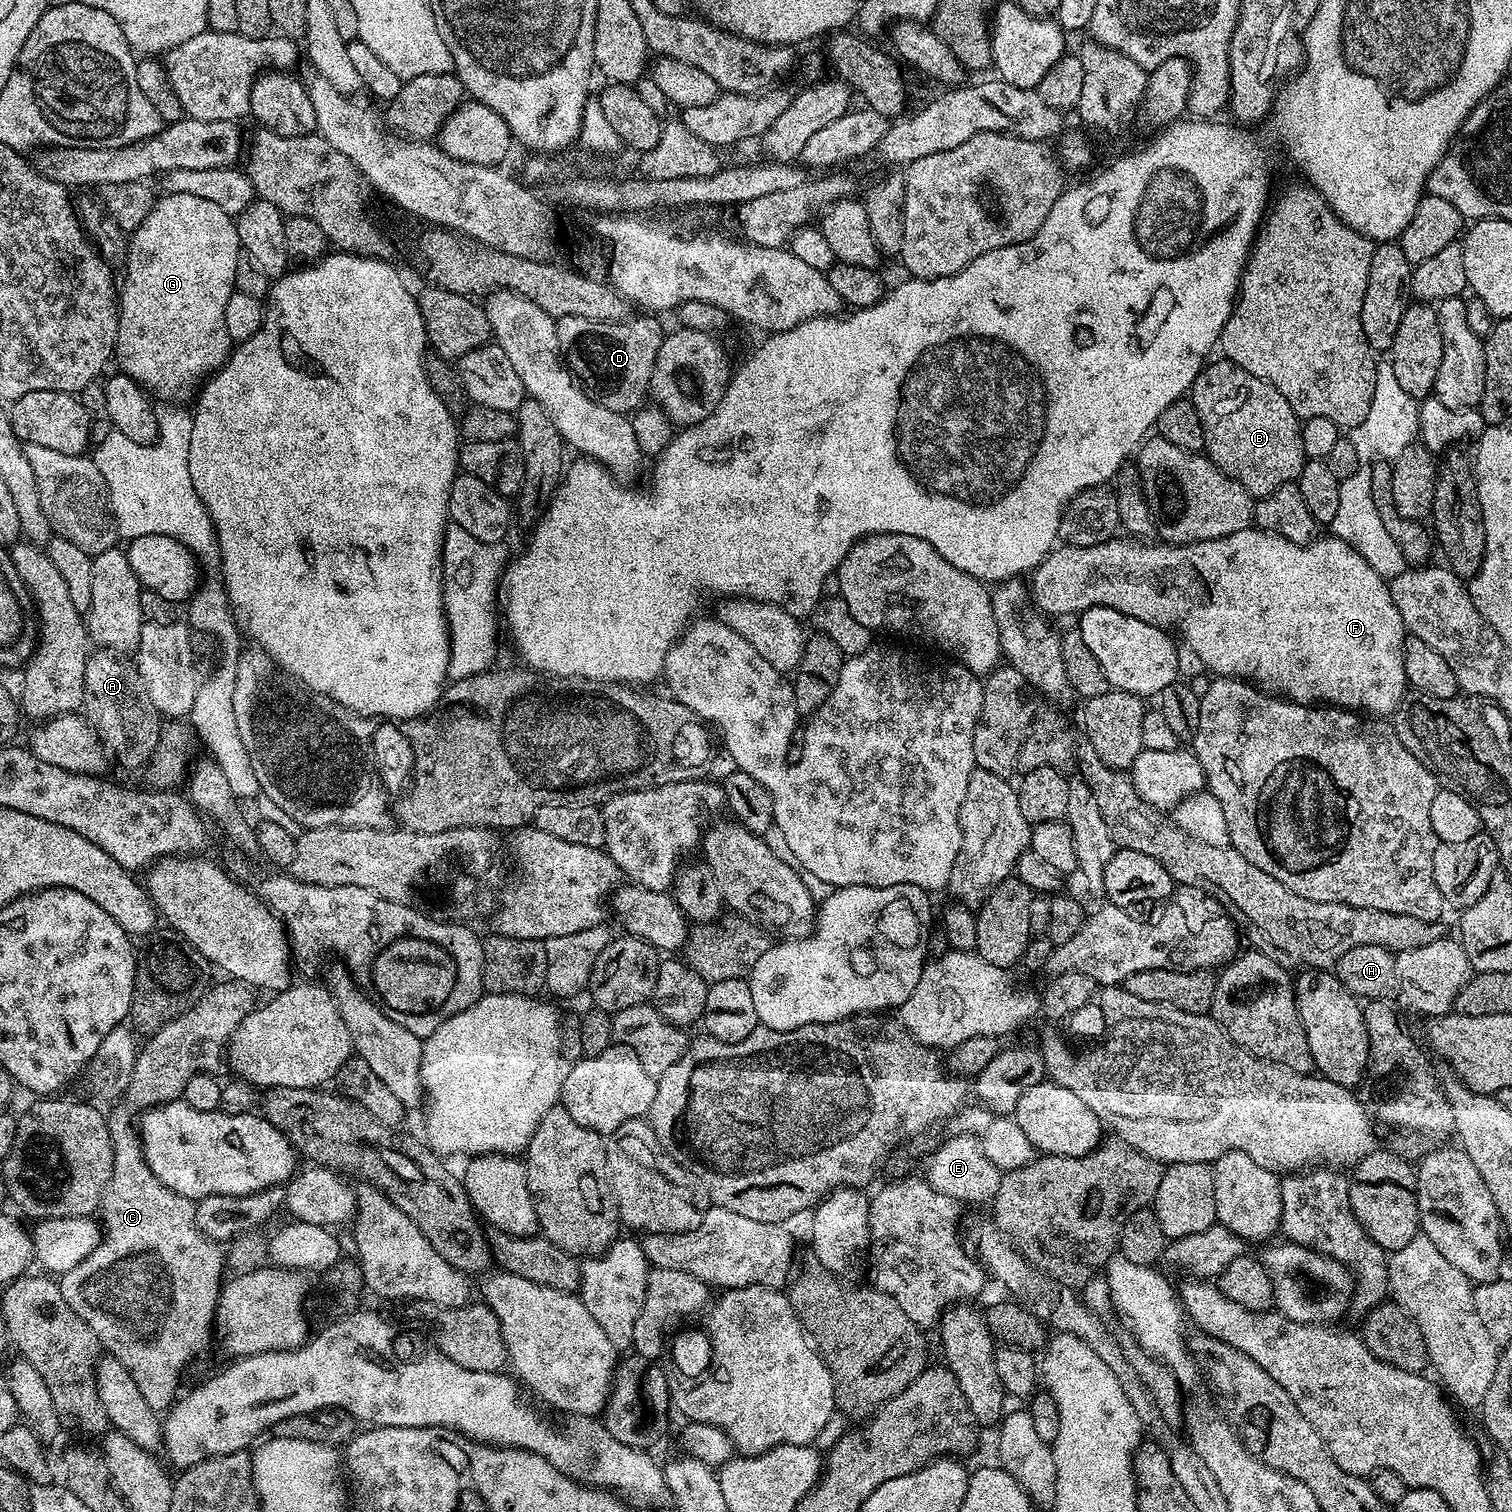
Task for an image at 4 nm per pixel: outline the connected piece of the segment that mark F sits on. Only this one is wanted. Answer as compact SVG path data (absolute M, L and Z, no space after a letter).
M1253 526L1234 534L1226 534L1226 538L1200 540L1197 544L1148 544L1152 542L1141 542L1136 538L1113 538L1098 546L1056 546L1031 573L1030 600L1041 613L1052 618L1106 606L1110 610L1130 614L1130 618L1138 618L1138 622L1150 622L1150 626L1158 626L1169 633L1180 631L1179 639L1184 639L1189 650L1216 676L1232 676L1241 682L1251 682L1265 694L1287 698L1298 704L1359 710L1376 718L1391 717L1409 691L1404 665L1406 629L1402 614L1398 614L1398 606L1394 606L1389 581L1380 576L1378 570L1374 570L1374 566L1370 566L1370 562L1366 562L1366 558L1362 558L1362 554L1358 554L1358 550L1354 550L1345 540L1339 540L1331 534L1325 536L1325 540L1317 538L1311 544L1295 544L1273 532L1264 532Z

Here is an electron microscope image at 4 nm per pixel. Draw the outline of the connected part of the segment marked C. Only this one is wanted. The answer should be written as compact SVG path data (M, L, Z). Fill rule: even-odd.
M231 978L223 982L225 984L213 983L192 1011L177 1016L149 1035L149 1040L145 1044L143 1041L137 1051L134 1074L120 1102L124 1104L117 1103L112 1116L110 1112L107 1117L114 1146L114 1170L102 1201L104 1220L100 1241L94 1250L90 1250L90 1254L86 1254L86 1258L82 1258L82 1262L78 1262L78 1266L74 1266L74 1270L63 1273L58 1280L62 1298L70 1302L70 1310L74 1310L74 1314L78 1314L78 1318L82 1318L82 1322L94 1330L101 1345L120 1360L122 1366L128 1368L130 1378L134 1378L138 1390L142 1390L142 1398L146 1398L148 1405L157 1410L172 1407L188 1360L194 1359L208 1343L213 1343L218 1293L225 1279L226 1252L220 1249L223 1247L217 1241L208 1239L196 1225L194 1201L170 1190L150 1170L144 1161L144 1147L140 1144L134 1117L149 1108L159 1108L161 1104L181 1099L186 1082L190 1082L194 1074L219 1073L220 1063L225 1063L226 1049L234 1030L238 1030L254 1007L254 992L247 984Z

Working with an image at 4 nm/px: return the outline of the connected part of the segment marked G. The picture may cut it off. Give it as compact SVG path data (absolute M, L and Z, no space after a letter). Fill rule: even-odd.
M164 194L153 203L150 214L146 214L146 218L142 222L142 226L137 228L135 232L131 233L130 239L126 244L126 261L128 260L128 265L124 268L124 285L121 283L118 288L118 319L116 321L116 347L114 349L114 360L115 363L120 363L119 371L125 376L129 376L132 380L136 381L141 388L147 390L157 401L168 400L164 402L184 402L180 400L191 401L193 397L199 393L203 383L208 379L212 373L216 372L221 366L226 363L229 358L230 353L233 351L234 342L230 338L230 334L226 334L226 302L233 294L236 286L236 267L238 262L242 259L242 249L240 246L240 239L238 238L238 230L236 229L235 219L230 215L226 214L226 210L221 210L219 206L214 206L214 202L206 202L206 198L194 198L194 194Z

